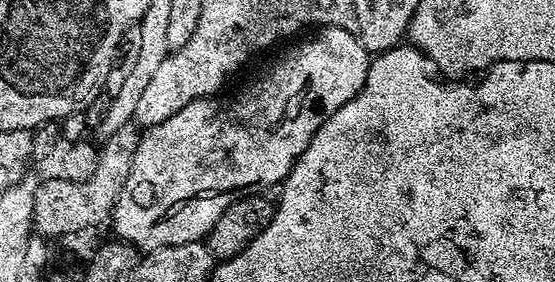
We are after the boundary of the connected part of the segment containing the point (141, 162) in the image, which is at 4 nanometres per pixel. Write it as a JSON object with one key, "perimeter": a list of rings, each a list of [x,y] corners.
{"perimeter":[[[331,27],[321,32],[322,39],[310,39],[307,43],[302,43],[299,47],[294,47],[278,64],[274,67],[274,72],[266,79],[266,87],[262,87],[255,93],[254,99],[238,99],[234,103],[234,112],[231,115],[214,115],[211,119],[206,119],[199,125],[195,131],[187,133],[183,139],[177,139],[174,135],[166,135],[162,139],[161,130],[150,129],[141,136],[139,145],[135,150],[134,160],[131,163],[131,171],[123,185],[122,193],[114,206],[112,214],[112,224],[119,240],[129,243],[135,249],[141,249],[146,253],[153,253],[161,250],[162,247],[184,245],[185,243],[194,243],[203,240],[210,234],[210,231],[216,225],[218,218],[240,199],[243,193],[254,193],[259,189],[257,187],[270,187],[273,183],[281,184],[294,170],[294,164],[302,158],[311,141],[325,128],[328,120],[340,110],[351,99],[363,90],[366,83],[366,74],[370,71],[371,56],[360,45],[360,41],[354,38],[352,33],[344,29]]]}

